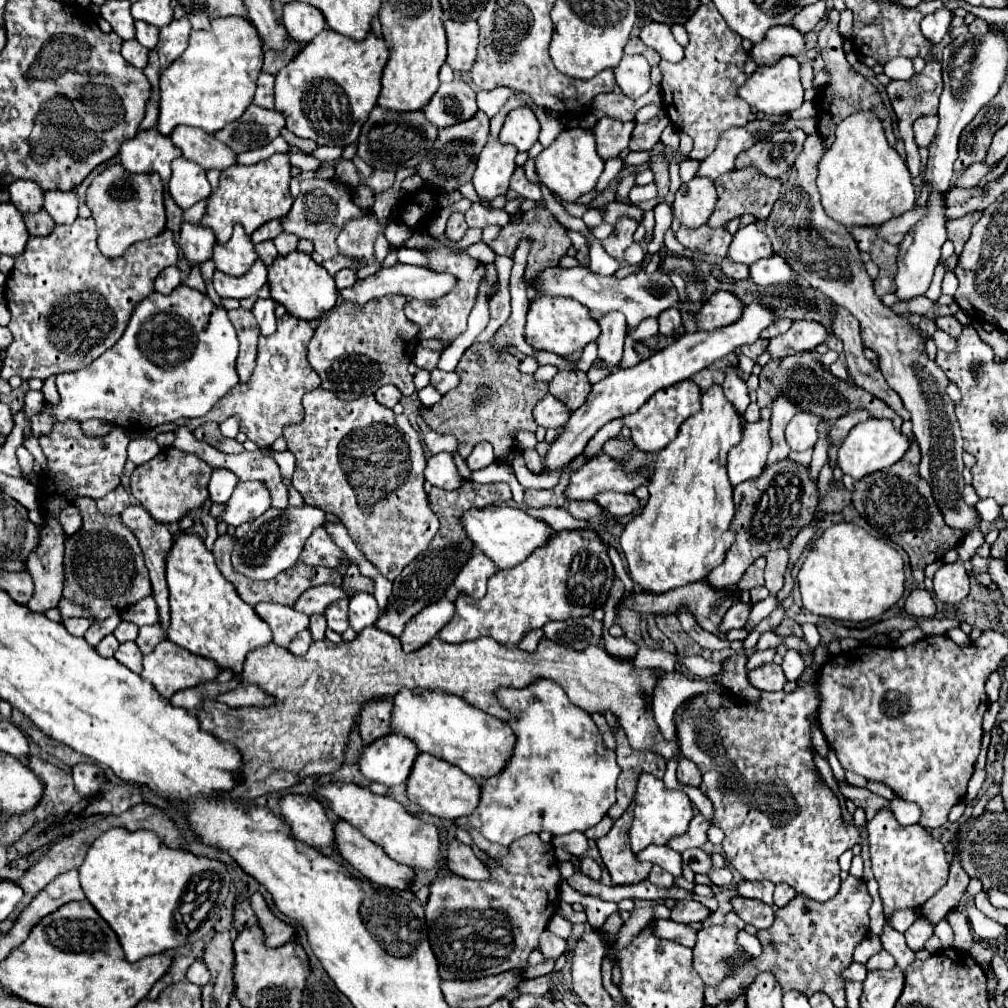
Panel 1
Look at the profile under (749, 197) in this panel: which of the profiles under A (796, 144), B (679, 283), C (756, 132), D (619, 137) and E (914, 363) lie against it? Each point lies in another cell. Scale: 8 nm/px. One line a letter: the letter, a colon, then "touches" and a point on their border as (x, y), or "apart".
A: touches (757, 171)
B: apart
C: touches (723, 174)
D: apart
E: touches (774, 203)

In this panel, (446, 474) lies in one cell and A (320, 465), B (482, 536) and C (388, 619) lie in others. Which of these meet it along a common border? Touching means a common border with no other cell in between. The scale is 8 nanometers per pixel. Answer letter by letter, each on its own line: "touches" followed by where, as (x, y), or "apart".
A: touches (424, 470)
B: apart
C: touches (448, 489)

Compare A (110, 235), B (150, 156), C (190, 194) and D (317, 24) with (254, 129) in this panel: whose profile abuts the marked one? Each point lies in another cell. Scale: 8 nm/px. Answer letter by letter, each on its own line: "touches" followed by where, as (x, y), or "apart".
A: apart
B: apart
C: apart
D: touches (282, 114)

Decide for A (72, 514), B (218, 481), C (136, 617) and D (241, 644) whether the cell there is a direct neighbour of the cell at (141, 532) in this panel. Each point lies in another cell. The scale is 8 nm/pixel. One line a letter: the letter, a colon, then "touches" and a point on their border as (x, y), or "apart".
A: apart
B: apart
C: touches (157, 608)
D: touches (166, 583)

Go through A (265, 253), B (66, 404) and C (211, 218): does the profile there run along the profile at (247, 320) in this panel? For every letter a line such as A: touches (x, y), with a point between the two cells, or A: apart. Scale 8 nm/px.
A: apart
B: touches (238, 344)
C: apart

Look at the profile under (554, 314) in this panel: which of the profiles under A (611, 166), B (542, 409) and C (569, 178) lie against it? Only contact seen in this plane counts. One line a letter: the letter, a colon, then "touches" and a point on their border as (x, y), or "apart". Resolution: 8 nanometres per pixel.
A: apart
B: apart
C: apart

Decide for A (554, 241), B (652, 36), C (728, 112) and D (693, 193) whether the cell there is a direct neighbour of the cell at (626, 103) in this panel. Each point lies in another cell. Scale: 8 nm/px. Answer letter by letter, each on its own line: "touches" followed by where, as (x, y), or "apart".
A: apart
B: apart
C: touches (661, 94)
D: apart

